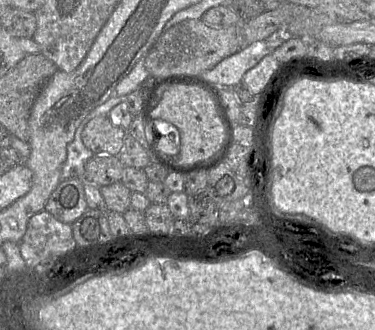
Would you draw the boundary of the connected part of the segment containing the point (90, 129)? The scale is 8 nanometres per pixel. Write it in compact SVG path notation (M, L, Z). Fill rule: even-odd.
M100 116L87 123L82 132L82 141L94 155L118 156L125 135L126 130L114 126L108 116Z

